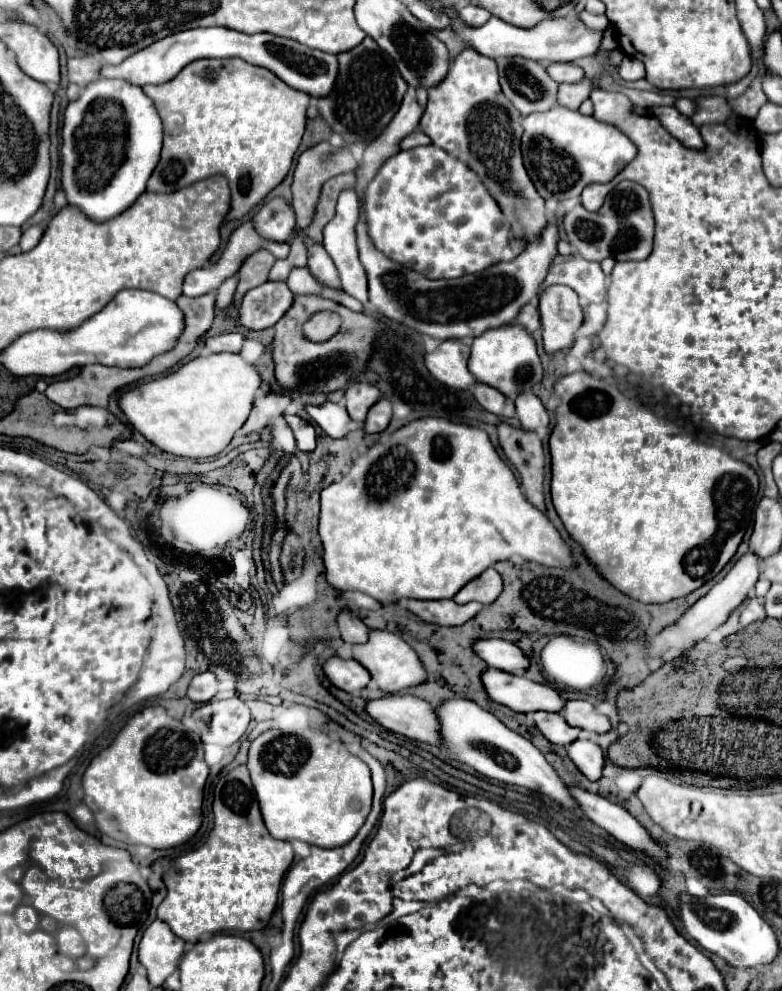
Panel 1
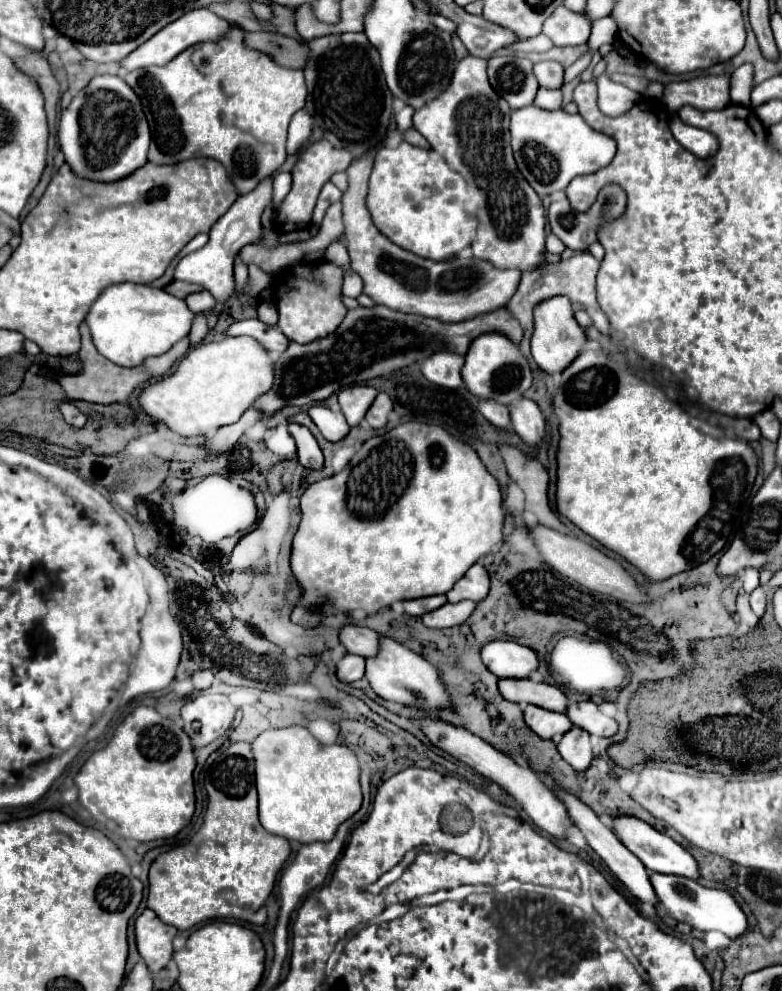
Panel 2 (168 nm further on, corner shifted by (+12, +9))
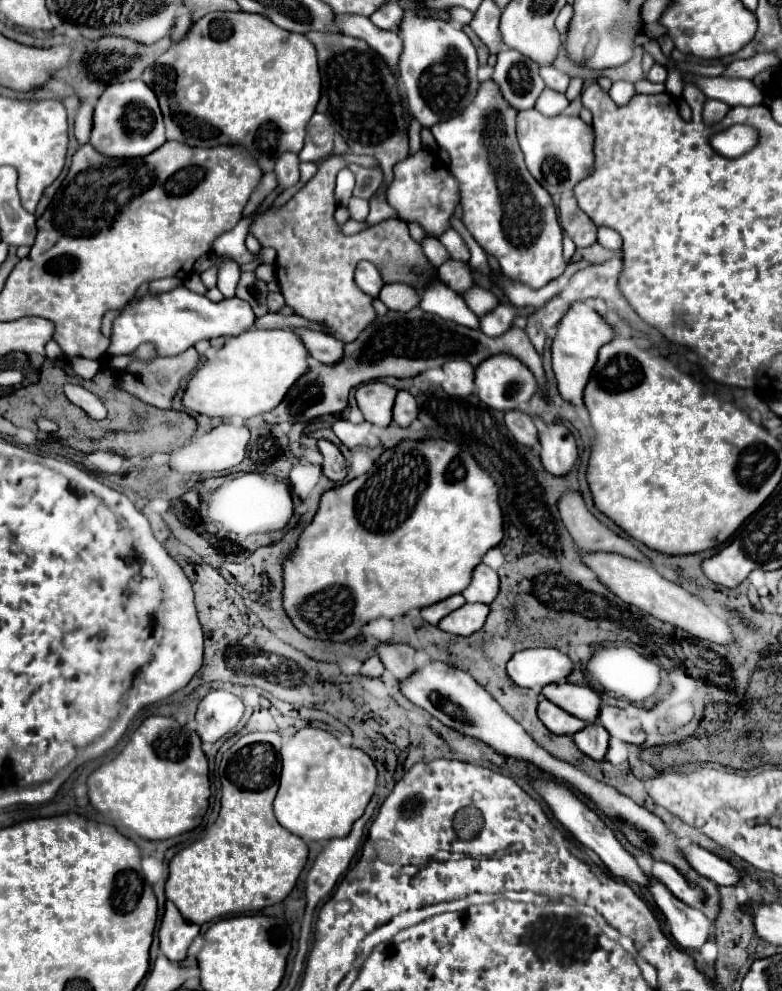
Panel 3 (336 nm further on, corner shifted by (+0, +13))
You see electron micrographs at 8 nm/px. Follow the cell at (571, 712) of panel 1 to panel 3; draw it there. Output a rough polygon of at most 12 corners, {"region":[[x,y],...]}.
{"region":[[601,705],[599,723],[615,739],[643,745],[639,721]]}

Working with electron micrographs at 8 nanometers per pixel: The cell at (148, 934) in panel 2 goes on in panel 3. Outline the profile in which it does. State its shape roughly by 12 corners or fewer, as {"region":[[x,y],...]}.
{"region":[[167,901],[159,947],[169,961],[183,961],[199,935]]}

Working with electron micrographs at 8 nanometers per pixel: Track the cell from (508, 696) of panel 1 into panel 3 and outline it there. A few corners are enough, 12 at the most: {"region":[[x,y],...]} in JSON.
{"region":[[553,683],[543,695],[587,723],[601,695],[593,687]]}

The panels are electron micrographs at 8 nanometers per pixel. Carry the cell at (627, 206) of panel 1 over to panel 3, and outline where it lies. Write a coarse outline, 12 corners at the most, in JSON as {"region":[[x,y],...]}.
{"region":[[575,197],[561,199],[559,223],[577,247],[597,241],[597,225]]}

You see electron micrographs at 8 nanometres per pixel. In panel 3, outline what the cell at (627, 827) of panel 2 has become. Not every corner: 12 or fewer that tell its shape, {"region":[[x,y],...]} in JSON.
{"region":[[697,845],[681,849],[699,875],[739,885],[741,871]]}

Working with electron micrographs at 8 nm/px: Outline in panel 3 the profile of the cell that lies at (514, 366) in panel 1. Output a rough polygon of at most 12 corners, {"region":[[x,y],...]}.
{"region":[[495,355],[475,369],[485,405],[513,411],[537,391],[515,357]]}

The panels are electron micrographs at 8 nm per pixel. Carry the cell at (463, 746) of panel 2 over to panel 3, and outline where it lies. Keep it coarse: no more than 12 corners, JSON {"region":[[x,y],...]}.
{"region":[[533,781],[551,813],[615,877],[649,877],[613,831],[565,785]]}

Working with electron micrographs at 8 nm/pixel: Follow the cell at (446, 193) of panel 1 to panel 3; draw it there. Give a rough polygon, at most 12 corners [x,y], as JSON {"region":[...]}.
{"region":[[435,153],[395,165],[387,201],[431,237],[449,227],[459,185]]}

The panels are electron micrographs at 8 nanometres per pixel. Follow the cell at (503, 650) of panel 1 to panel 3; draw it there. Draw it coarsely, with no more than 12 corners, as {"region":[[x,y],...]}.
{"region":[[525,649],[507,663],[519,687],[565,683],[571,659],[557,649]]}

